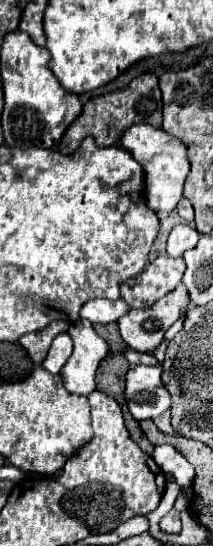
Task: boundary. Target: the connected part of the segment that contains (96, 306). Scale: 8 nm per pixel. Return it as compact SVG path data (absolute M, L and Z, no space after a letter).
M89 300L83 308L81 308L81 318L89 320L91 324L109 324L119 320L123 314L129 312L129 306L125 304L125 300Z

